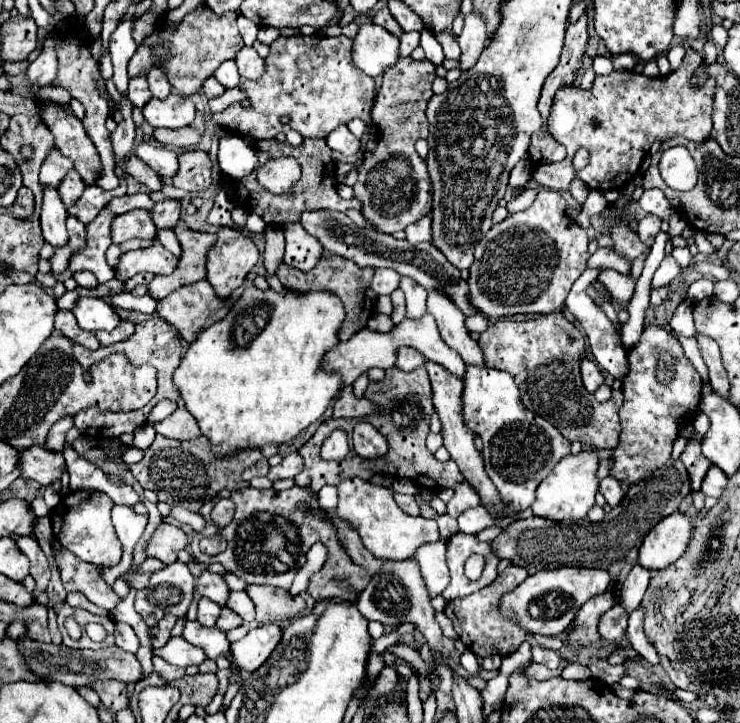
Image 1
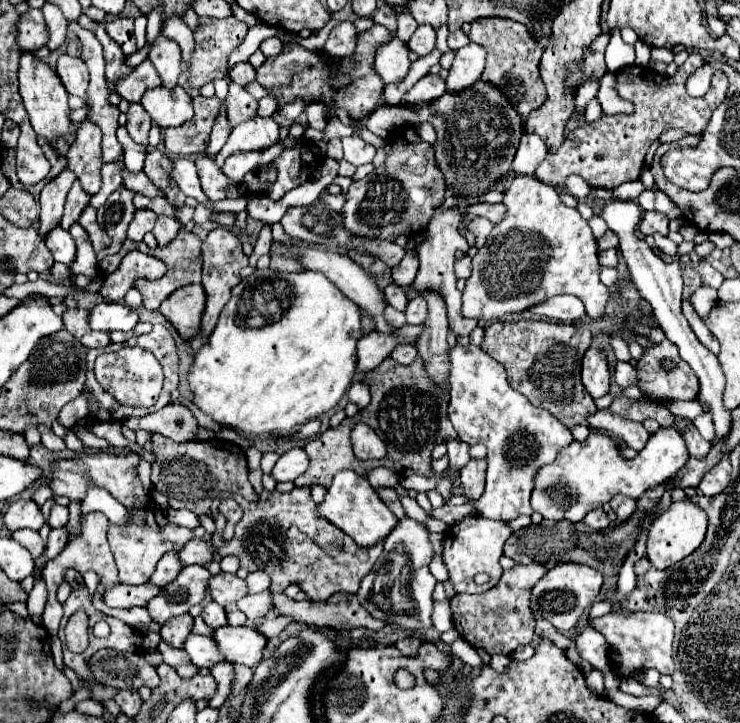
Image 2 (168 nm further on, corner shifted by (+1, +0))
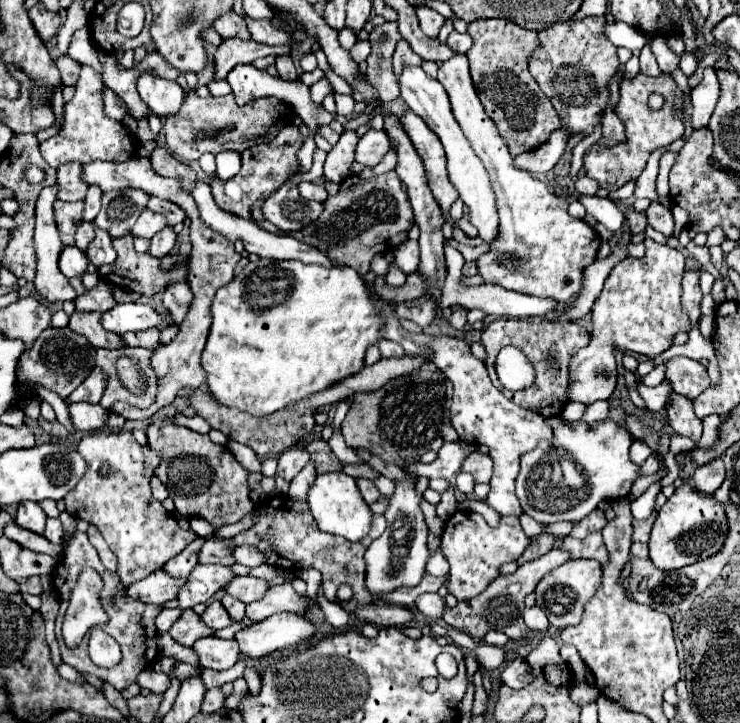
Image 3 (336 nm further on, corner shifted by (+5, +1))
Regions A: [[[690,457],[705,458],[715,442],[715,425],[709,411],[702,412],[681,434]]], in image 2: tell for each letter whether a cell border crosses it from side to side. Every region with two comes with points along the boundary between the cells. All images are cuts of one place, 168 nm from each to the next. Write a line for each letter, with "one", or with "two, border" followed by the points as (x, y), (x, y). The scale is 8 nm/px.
A: two, border (691, 424), (695, 426), (698, 433), (705, 440), (712, 443)

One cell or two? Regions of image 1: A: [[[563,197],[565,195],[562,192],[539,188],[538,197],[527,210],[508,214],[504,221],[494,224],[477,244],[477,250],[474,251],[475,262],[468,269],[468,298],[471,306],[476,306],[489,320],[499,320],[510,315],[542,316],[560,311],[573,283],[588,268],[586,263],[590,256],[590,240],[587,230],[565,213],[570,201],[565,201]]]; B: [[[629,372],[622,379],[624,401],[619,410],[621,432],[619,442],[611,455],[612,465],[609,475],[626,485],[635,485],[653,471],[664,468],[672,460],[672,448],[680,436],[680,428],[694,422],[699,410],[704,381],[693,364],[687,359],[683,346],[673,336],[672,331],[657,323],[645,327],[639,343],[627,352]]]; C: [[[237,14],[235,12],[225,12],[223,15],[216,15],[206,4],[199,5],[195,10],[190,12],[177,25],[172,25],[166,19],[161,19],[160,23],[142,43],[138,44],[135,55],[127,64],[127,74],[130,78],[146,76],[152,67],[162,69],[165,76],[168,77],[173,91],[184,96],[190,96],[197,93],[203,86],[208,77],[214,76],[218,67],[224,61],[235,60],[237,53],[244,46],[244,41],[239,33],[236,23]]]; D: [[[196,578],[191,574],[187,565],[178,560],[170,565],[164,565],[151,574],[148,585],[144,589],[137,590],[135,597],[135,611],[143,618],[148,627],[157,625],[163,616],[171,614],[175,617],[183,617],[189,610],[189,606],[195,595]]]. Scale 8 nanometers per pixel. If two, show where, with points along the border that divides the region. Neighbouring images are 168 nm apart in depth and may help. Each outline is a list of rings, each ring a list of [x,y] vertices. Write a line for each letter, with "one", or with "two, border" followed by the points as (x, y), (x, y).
A: one
B: one
C: one
D: one

